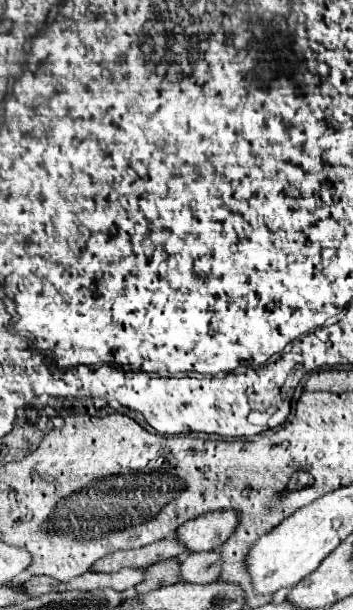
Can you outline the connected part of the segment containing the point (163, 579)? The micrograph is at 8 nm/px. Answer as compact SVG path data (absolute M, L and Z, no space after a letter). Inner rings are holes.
M175 558L161 560L161 562L155 562L153 566L149 566L145 570L145 578L135 586L135 592L137 594L153 592L161 586L175 584L177 580L179 580L179 562Z

